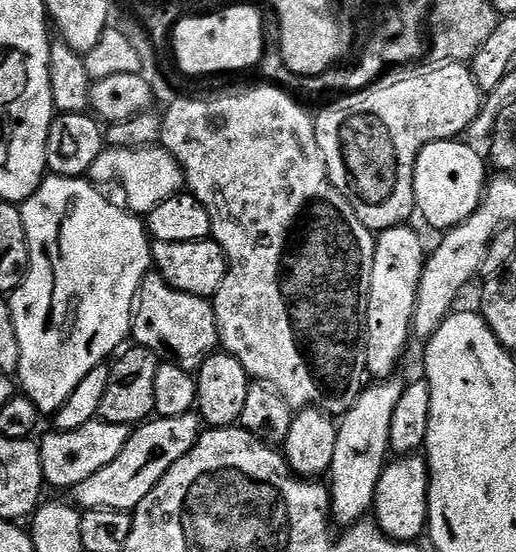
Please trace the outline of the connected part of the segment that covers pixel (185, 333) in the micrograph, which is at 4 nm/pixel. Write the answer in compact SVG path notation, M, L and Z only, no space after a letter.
M156 271L147 273L146 278L142 280L142 291L138 295L133 315L133 340L138 340L135 342L141 348L158 354L159 358L179 365L182 369L198 370L204 363L204 359L219 348L218 323L213 304L207 298L188 295L184 291L172 287Z

